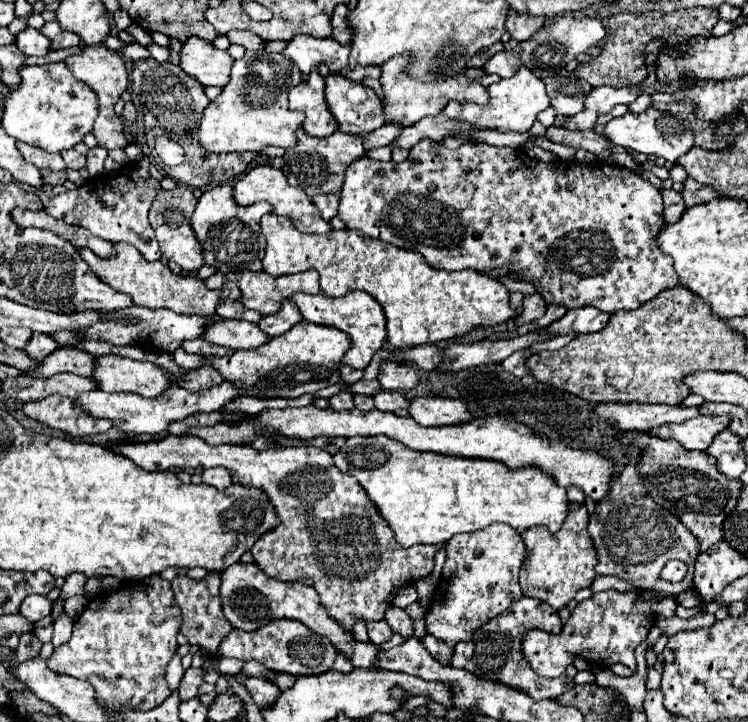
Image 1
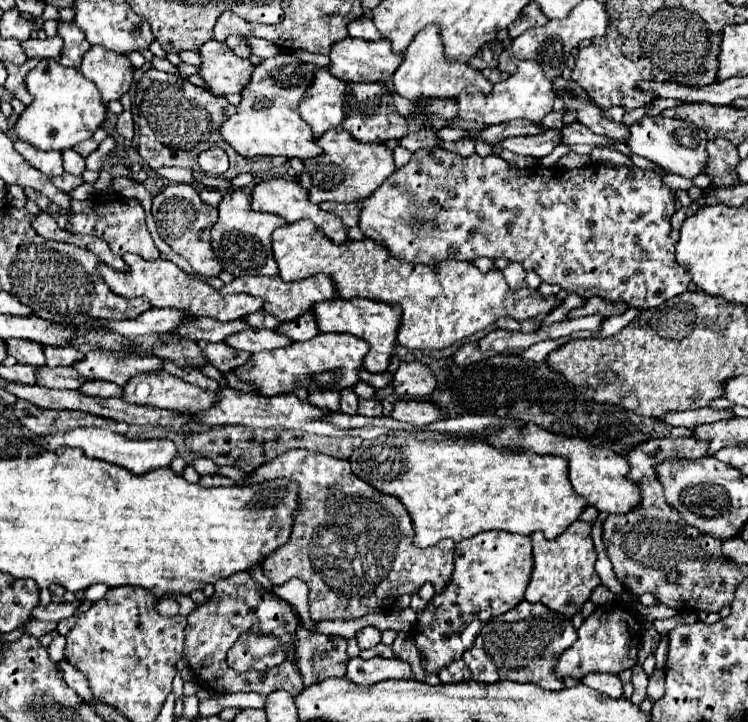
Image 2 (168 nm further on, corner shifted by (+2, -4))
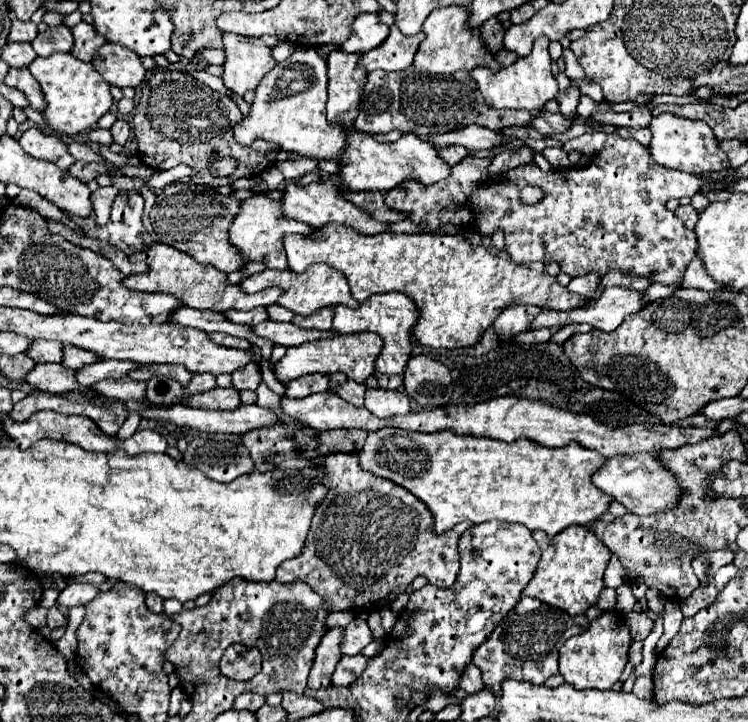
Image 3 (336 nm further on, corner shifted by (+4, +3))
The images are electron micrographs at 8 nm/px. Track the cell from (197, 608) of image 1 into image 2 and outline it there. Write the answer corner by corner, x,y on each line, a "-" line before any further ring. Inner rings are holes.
248,572
232,574
230,578
222,578
214,584
214,594
204,604
196,606
188,614
188,626
186,626
186,640
184,640
184,656
188,658
188,664
192,672
196,674
196,682
212,692
218,694
230,694
230,692
258,692
258,694
270,694
274,690
286,690
292,696
302,692
304,684
300,678
298,668
288,660
270,672
262,674
238,674
226,664
226,652
228,648
238,640
238,636
246,630
254,630
256,634
274,634
282,638
282,642
292,642
294,630
298,626
298,620
290,608
288,602
278,598
276,594
264,590
260,584
256,584

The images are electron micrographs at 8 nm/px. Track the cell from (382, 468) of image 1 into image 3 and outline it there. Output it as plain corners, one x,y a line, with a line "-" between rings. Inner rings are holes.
384,427
380,431
368,433
366,445
360,451
362,469
386,477
410,493
414,493
434,515
434,531
444,533
462,521
484,523
490,519
500,519
508,523
522,523
530,531
544,531
548,537
554,537
570,525
588,525
590,521
600,519
614,501
610,495
594,487
592,475
604,465
604,457
596,451
584,449
578,443
568,443
568,447
550,449
530,439
516,439
512,443
500,439
480,439
472,435
456,435
454,431
436,431
436,433
414,433
400,431
396,427

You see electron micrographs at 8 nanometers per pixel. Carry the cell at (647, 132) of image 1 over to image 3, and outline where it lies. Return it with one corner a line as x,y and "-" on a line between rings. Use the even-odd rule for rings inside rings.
664,113
652,119
650,131
652,131
650,153
662,167
688,173
714,173
730,167
726,153
720,149
716,137
712,135
712,129
706,123

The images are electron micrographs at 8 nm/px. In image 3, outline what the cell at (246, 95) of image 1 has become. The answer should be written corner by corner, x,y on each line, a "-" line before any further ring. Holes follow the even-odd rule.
298,45
294,53
278,63
258,85
252,113
244,121
236,123
234,137
242,145
252,145
254,139
266,139
280,145
280,149
312,157
312,159
338,159
346,143
346,127
328,123
324,115
324,103
328,99
328,75
326,59
322,59
312,47

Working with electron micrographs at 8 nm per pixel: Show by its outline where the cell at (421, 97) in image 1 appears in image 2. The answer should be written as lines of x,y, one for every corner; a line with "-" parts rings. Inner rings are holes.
426,26
402,54
404,60
392,74
392,84
394,92
398,92
404,98
410,98
412,102
418,102
422,98
458,98
458,94
470,84
480,88
482,94
492,92
492,82
488,82
478,70
472,70
468,64
462,62
448,62
444,58
442,40
438,36
436,26

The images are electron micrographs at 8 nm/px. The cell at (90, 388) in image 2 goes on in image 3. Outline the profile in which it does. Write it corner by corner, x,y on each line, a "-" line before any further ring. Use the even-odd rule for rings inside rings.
130,377
124,379
106,379
94,385
96,393
112,397
112,399
120,399
120,401
128,401
128,399
144,399
144,381
134,381

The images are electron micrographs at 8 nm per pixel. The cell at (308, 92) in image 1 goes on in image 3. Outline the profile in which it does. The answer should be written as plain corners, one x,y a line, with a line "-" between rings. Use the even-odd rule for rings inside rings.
342,49
328,55
328,121
352,127
358,115
360,99
366,85
366,71
360,71
356,63
362,53
346,53

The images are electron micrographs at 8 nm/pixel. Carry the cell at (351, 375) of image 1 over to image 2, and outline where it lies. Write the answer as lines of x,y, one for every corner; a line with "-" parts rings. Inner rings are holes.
364,368
360,370
360,380
362,382
366,382
366,384
370,384
372,388
386,388
388,384
390,384
390,380
392,380
392,374
388,372
388,374
370,374
370,372
366,372

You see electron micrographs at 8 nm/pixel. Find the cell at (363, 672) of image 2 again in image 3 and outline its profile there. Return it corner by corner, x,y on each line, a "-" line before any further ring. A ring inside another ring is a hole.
344,655
340,659
340,663
336,665
336,671
332,673
332,685
350,687
366,669
366,663
368,663
368,659
364,655
356,655
356,657

